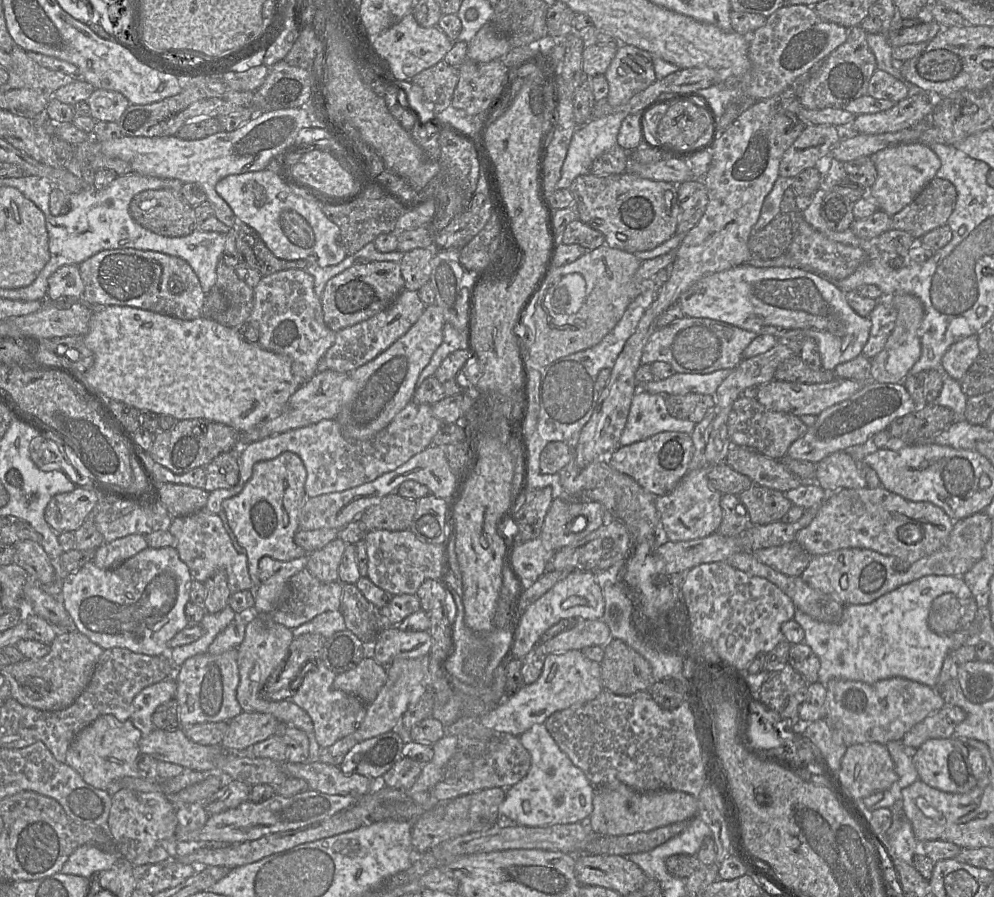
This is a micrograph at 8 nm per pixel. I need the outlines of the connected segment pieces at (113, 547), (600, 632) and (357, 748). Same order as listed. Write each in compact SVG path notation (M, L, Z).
M131 534L97 548L93 563L101 569L114 569L148 547L145 535Z
M580 620L575 627L568 631L564 631L544 644L537 644L541 646L541 650L545 655L567 652L569 650L583 650L590 646L604 646L612 638L609 627L606 623L600 620Z
M390 731L357 743L338 766L344 774L360 774L370 779L382 776L403 758L404 742L398 731Z

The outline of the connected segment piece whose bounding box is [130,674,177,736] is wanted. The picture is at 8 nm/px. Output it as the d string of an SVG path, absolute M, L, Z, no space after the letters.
M174 674L165 680L144 688L134 697L130 720L143 736L149 735L155 729L152 715L156 708L175 698L176 690L177 683Z

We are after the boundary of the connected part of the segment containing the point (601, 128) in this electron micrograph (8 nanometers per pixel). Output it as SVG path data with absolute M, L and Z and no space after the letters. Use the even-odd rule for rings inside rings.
M617 112L577 127L561 168L557 189L569 189L575 178L590 173L594 160L617 144L621 123L627 115Z

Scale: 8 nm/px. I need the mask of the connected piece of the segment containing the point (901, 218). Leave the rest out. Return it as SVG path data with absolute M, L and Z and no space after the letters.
M936 176L909 205L892 217L891 228L906 231L920 241L926 233L947 224L956 201L955 186Z

